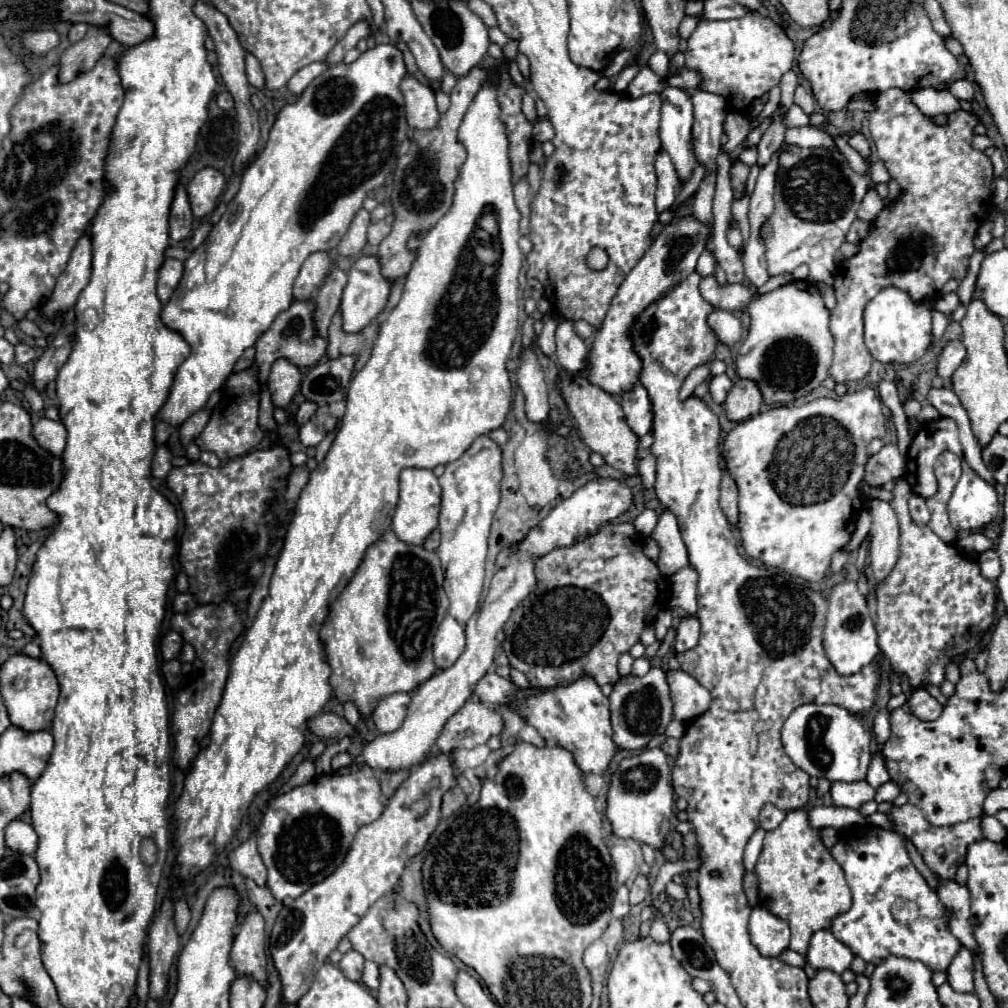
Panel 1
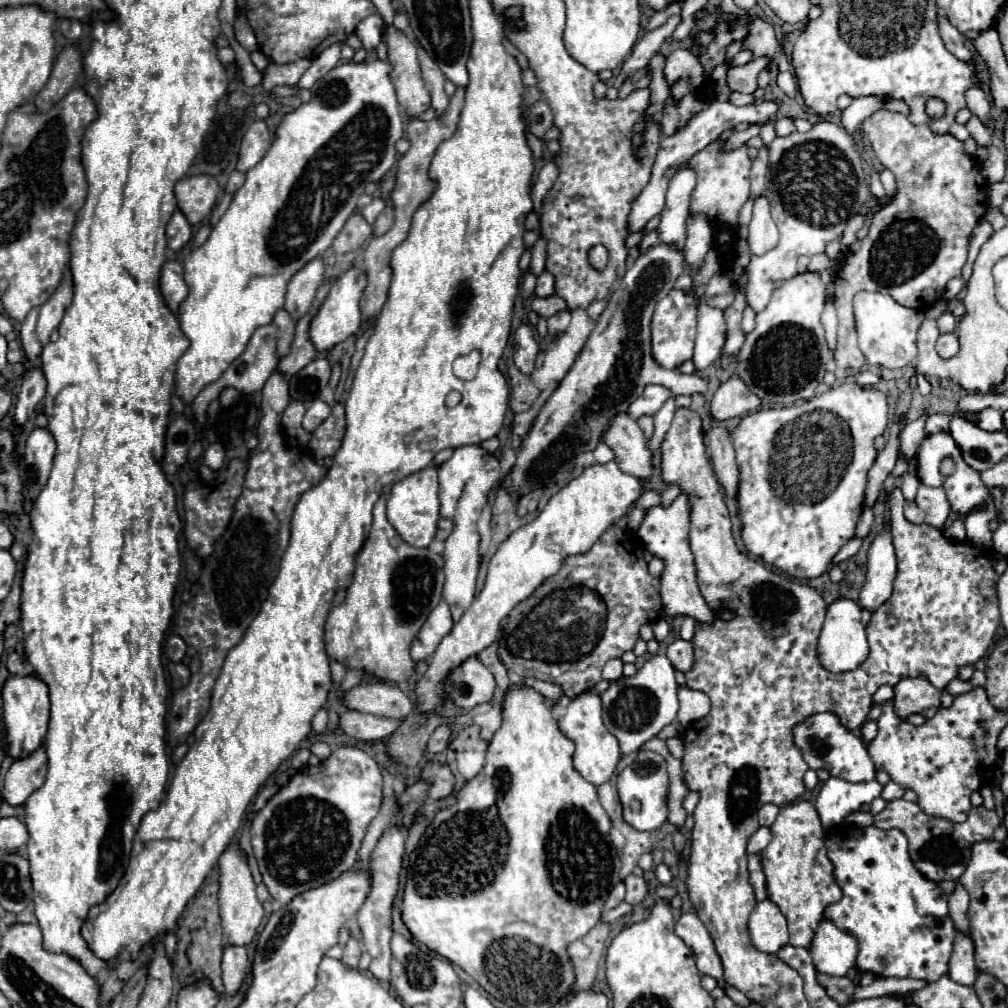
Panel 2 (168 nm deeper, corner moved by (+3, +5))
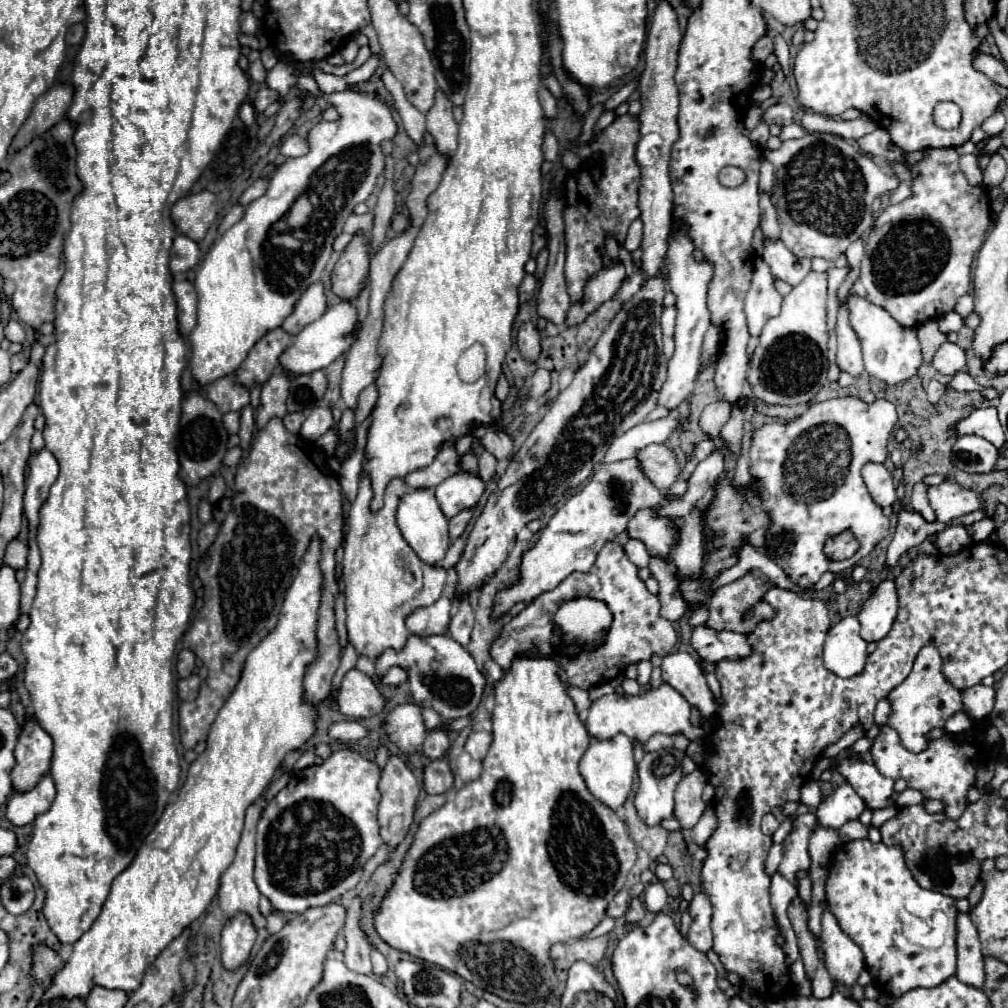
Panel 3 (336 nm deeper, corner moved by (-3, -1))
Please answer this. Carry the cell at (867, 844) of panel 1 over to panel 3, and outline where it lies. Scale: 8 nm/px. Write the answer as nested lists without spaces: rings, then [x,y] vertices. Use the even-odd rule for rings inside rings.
[[[868,839],[850,841],[844,849],[834,853],[834,859],[830,865],[830,875],[826,879],[826,901],[830,905],[830,911],[834,913],[840,929],[862,949],[864,959],[866,959],[866,971],[872,975],[874,985],[878,989],[882,989],[884,995],[898,999],[900,995],[904,995],[906,991],[916,989],[916,987],[938,987],[940,983],[944,983],[948,977],[952,977],[956,973],[956,915],[958,915],[958,909],[954,905],[954,899],[950,899],[946,895],[938,895],[936,891],[926,891],[926,889],[918,887],[918,883],[914,881],[914,877],[910,875],[910,871],[906,867],[904,853],[900,847],[886,847],[884,843],[870,843]]]

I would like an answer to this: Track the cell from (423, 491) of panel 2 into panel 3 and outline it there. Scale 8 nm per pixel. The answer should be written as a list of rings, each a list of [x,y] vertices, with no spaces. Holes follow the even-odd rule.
[[[416,489],[408,491],[398,505],[398,515],[396,515],[398,527],[402,531],[402,537],[406,543],[416,551],[416,555],[428,563],[436,565],[440,559],[444,559],[450,539],[448,539],[448,519],[442,515],[436,499],[434,499],[434,489]]]

